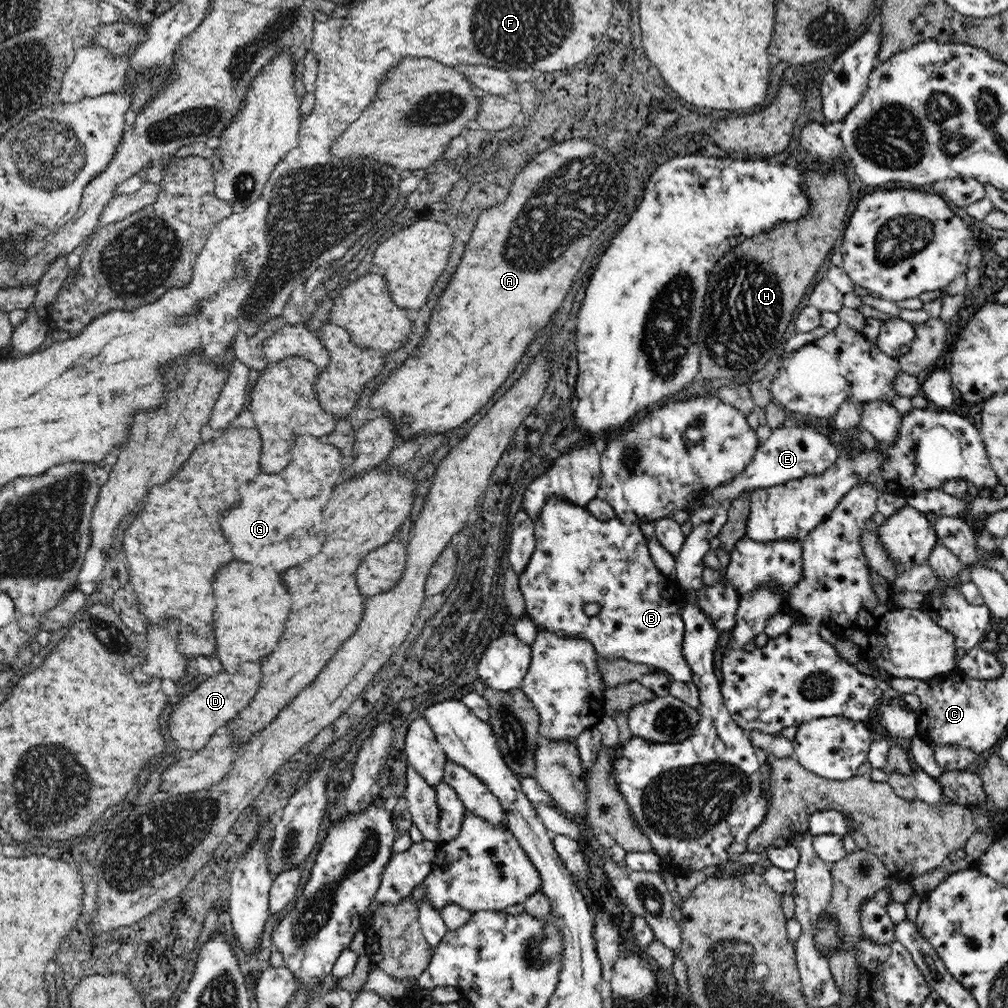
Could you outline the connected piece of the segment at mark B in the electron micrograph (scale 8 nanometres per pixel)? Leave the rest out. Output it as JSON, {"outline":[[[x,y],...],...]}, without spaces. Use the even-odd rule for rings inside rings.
{"outline":[[[550,498],[550,500],[546,500],[546,504],[544,504],[534,528],[536,547],[529,564],[519,576],[519,588],[524,596],[525,615],[534,622],[538,629],[544,629],[556,635],[564,635],[564,637],[584,638],[594,647],[595,653],[606,660],[620,660],[620,658],[623,658],[630,662],[653,666],[680,682],[692,681],[692,669],[688,666],[682,652],[684,632],[686,632],[686,626],[682,619],[684,594],[680,591],[676,578],[666,577],[656,567],[648,549],[647,539],[638,524],[626,523],[618,518],[604,522],[592,516],[585,507],[576,506],[563,498]],[[586,603],[600,605],[598,616],[587,616],[583,609]]]}

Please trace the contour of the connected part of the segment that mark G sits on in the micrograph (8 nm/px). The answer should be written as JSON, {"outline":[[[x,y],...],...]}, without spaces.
{"outline":[[[299,437],[292,454],[292,464],[288,464],[284,472],[260,474],[256,478],[256,494],[254,486],[244,490],[244,494],[248,494],[248,506],[236,506],[230,512],[224,512],[222,520],[226,542],[236,550],[236,558],[244,558],[244,562],[254,562],[264,568],[270,566],[276,572],[308,562],[319,554],[324,544],[320,534],[326,526],[322,512],[332,490],[341,482],[339,474],[344,471],[340,449],[318,437]]]}

